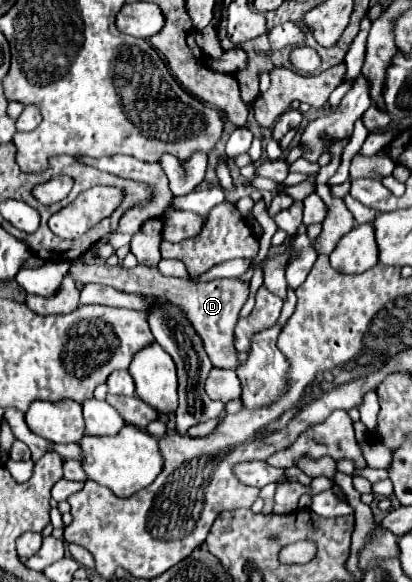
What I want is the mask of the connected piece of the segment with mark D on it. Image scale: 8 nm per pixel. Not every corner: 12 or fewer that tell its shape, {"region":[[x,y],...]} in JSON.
{"region":[[137,263],[81,265],[79,287],[101,283],[185,309],[213,367],[239,365],[233,331],[247,301],[239,279],[161,275]]}

